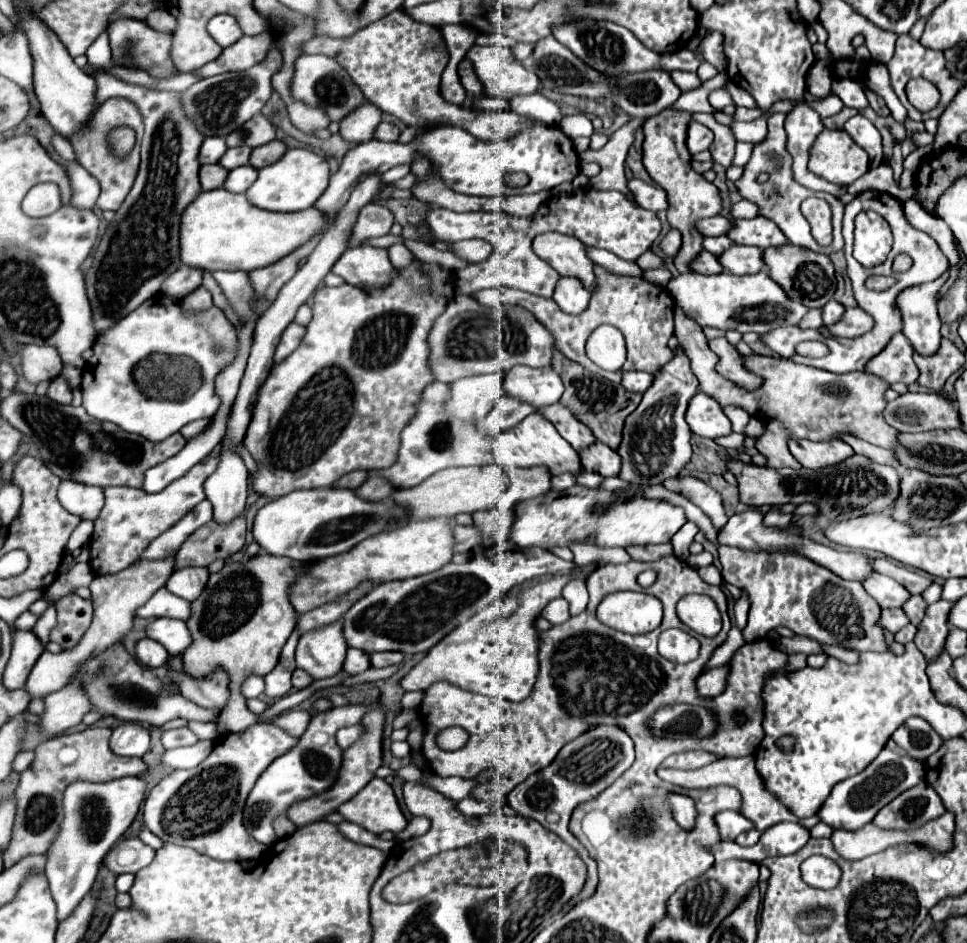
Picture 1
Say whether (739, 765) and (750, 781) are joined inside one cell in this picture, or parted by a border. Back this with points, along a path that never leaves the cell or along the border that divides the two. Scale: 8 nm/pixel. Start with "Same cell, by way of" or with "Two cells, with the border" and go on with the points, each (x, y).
Same cell, by way of (740, 776)

